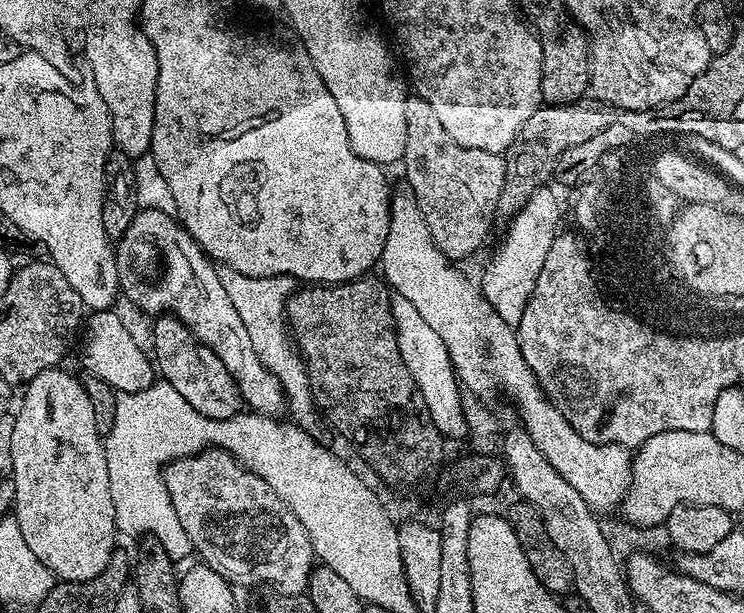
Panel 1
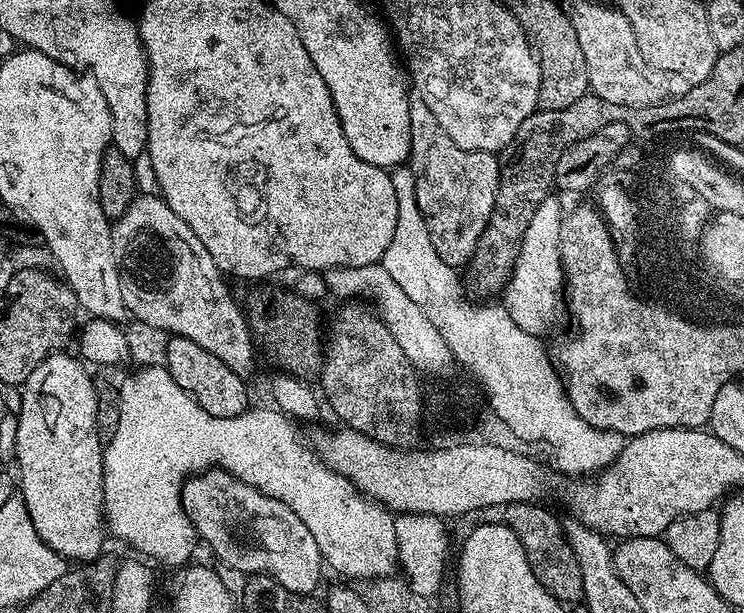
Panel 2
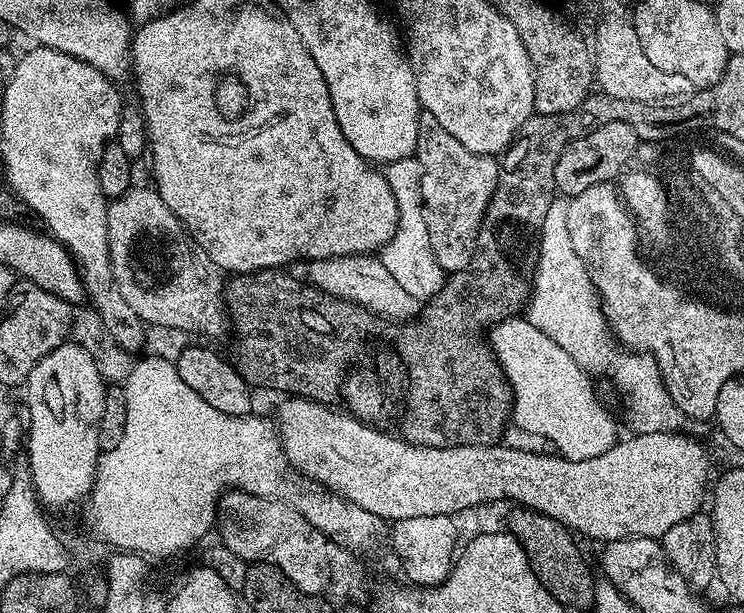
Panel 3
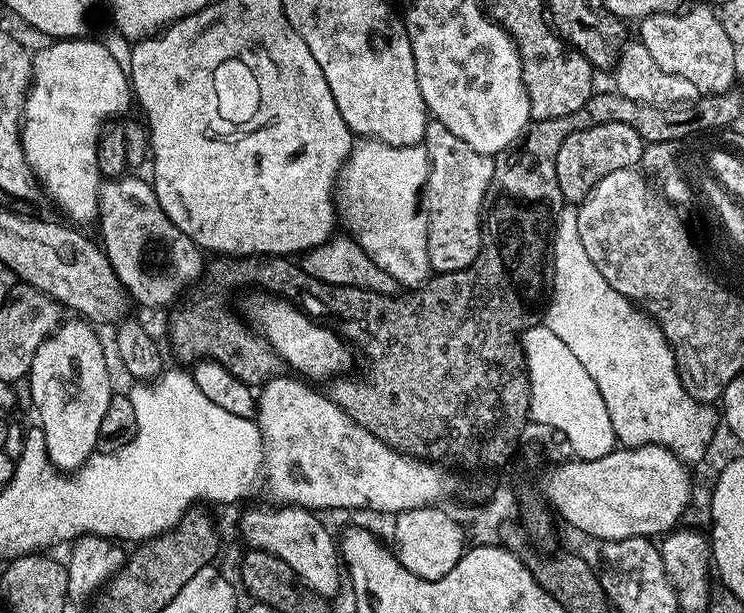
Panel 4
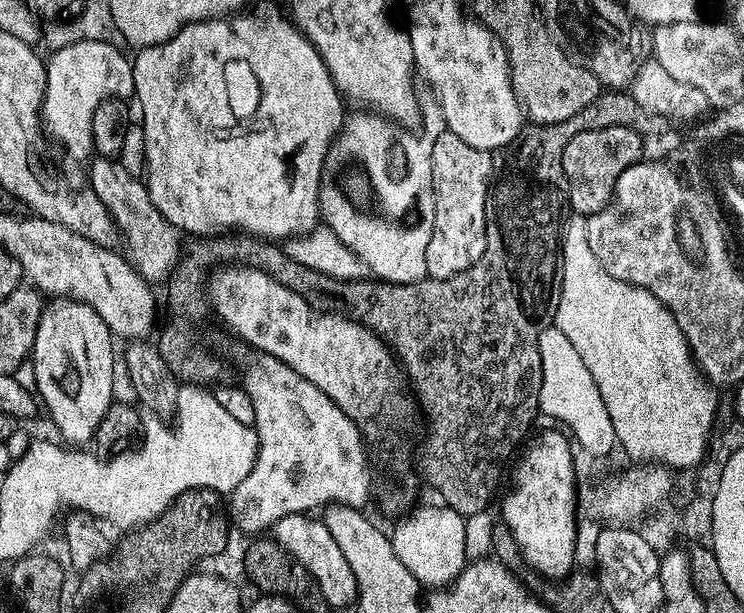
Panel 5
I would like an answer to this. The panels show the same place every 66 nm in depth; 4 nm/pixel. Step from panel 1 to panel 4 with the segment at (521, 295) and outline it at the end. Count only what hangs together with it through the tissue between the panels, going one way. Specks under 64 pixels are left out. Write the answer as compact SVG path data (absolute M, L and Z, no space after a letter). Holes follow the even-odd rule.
M572 206L561 207L554 220L554 235L550 240L550 295L542 320L562 338L562 342L566 342L566 346L570 346L578 362L586 366L586 374L594 378L594 386L598 386L598 394L602 394L602 402L606 402L606 410L610 413L610 426L614 426L614 434L623 447L657 444L669 448L689 466L695 466L707 454L716 436L717 409L715 412L711 403L694 399L684 389L676 368L675 351L668 345L659 324L631 300L618 294L618 290L602 278L598 266L590 262L590 254L586 254L586 246L582 246L582 238L578 238L578 218L576 208Z

